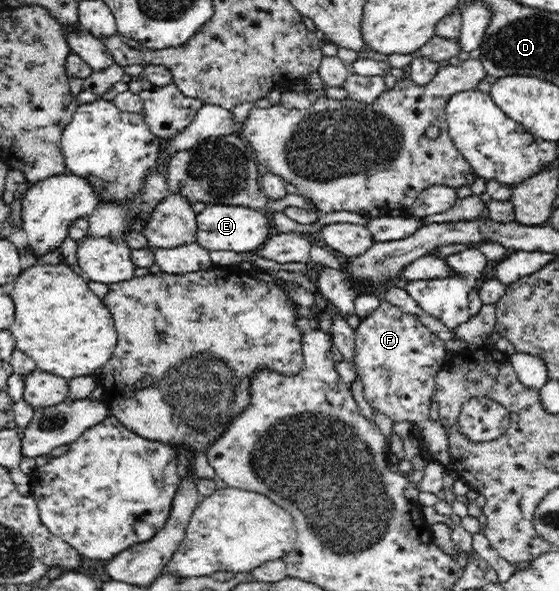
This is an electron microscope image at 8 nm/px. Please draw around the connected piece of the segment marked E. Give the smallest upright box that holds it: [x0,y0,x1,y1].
[196,205,274,252]

